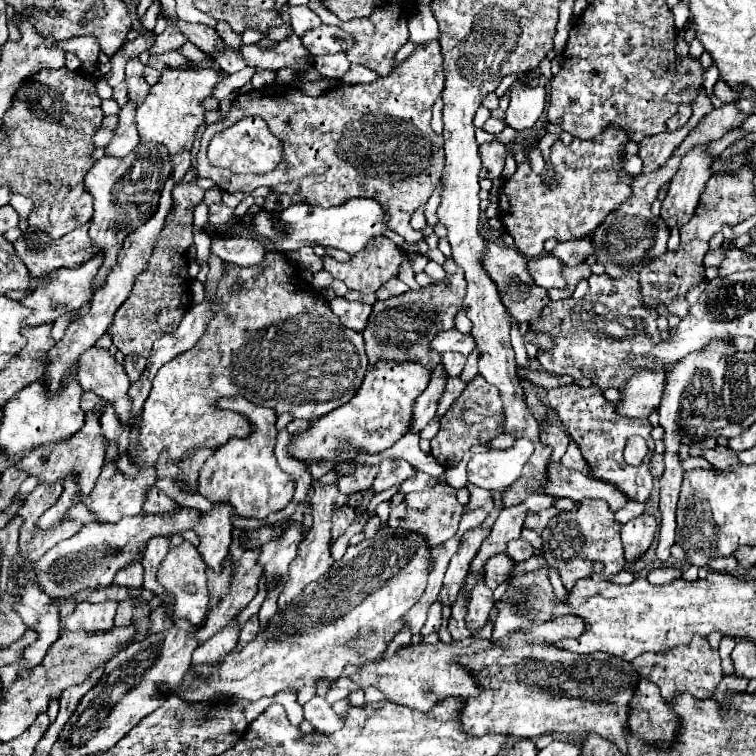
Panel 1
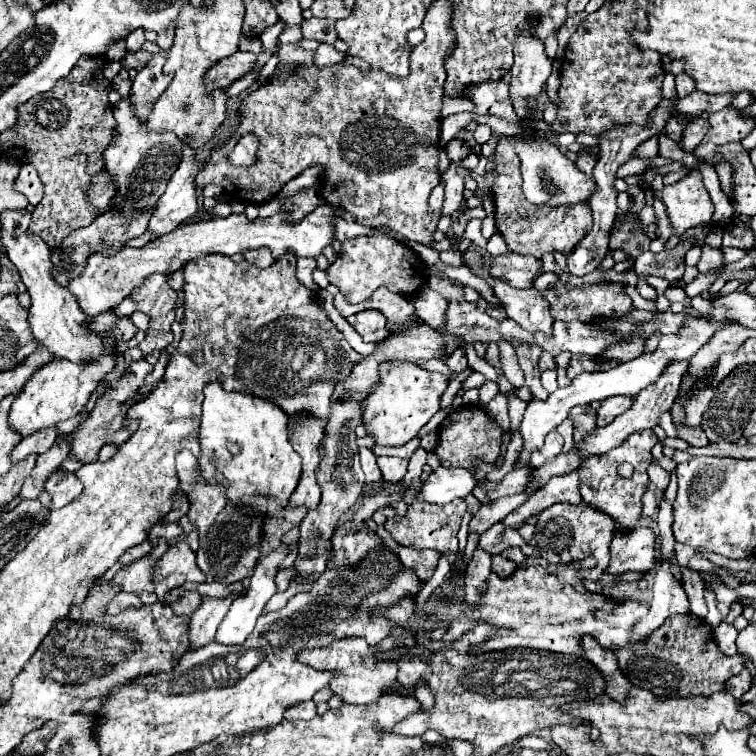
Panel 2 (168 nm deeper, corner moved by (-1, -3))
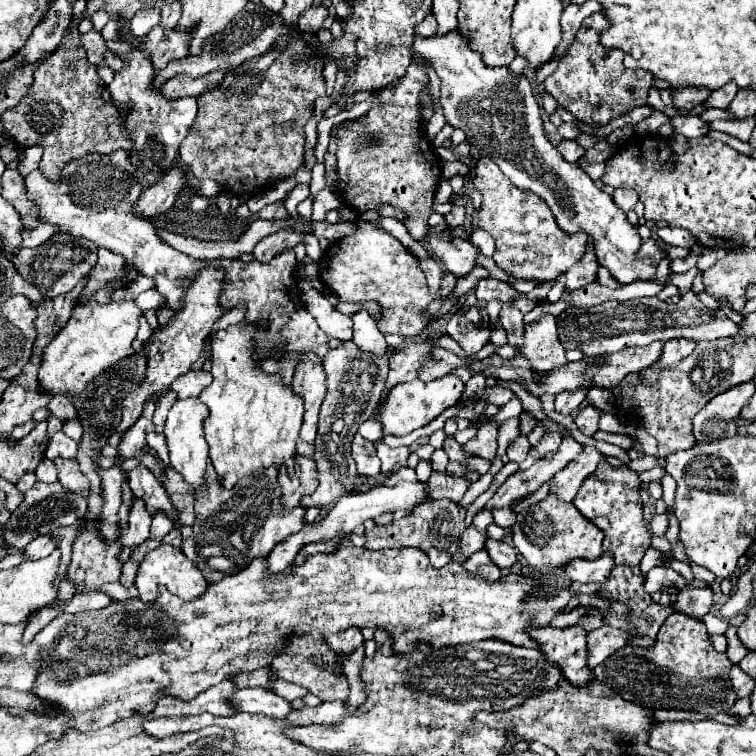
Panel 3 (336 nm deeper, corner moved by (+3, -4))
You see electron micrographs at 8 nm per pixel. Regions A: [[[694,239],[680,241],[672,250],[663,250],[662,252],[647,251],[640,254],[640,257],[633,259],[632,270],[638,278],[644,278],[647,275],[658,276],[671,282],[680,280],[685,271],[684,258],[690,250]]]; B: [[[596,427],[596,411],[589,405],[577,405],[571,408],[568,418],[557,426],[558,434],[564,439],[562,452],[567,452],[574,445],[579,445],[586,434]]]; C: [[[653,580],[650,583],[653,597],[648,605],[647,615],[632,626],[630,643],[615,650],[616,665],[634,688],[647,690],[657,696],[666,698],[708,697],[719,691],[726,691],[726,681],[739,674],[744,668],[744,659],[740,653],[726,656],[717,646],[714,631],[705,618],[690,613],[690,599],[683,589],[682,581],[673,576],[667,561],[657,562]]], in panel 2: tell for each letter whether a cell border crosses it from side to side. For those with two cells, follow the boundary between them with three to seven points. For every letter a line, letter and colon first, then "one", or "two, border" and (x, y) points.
A: one
B: two, border (568, 416), (572, 422), (572, 435), (575, 444)
C: two, border (689, 613), (671, 614), (645, 638), (630, 643)

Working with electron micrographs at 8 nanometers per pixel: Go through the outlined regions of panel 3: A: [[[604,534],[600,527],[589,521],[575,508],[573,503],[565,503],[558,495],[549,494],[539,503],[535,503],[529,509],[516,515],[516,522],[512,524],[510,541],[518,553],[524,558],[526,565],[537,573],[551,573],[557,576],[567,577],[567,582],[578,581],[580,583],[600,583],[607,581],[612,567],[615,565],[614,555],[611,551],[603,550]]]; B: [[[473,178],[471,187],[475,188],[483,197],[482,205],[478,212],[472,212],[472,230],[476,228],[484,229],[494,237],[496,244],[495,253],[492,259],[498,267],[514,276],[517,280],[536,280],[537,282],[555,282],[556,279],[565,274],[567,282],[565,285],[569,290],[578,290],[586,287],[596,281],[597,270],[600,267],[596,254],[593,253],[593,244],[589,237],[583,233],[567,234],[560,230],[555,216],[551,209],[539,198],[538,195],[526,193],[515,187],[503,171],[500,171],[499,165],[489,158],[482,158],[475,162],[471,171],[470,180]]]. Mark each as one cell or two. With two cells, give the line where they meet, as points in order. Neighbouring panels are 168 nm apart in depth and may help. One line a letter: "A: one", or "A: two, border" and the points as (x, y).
A: two, border (604, 550), (595, 559), (572, 559), (563, 568), (562, 575)
B: two, border (590, 240), (585, 244), (585, 250), (581, 257), (565, 274)

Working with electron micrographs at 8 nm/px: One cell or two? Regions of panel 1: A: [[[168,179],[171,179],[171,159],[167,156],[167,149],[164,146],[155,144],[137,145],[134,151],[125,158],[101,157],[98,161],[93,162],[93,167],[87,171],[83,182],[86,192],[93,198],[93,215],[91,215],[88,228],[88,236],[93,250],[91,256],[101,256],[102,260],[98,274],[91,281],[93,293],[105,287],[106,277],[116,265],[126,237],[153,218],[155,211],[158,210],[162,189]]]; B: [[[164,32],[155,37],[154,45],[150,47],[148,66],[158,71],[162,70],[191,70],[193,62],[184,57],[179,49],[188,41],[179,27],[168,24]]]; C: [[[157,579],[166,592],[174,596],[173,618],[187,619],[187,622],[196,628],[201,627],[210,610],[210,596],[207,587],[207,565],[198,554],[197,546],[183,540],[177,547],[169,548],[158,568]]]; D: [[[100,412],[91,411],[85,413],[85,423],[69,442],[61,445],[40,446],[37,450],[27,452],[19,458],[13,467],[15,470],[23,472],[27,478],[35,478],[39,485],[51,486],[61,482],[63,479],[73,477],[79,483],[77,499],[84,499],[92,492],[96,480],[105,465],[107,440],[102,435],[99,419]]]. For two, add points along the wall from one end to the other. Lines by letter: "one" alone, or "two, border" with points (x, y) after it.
A: one
B: two, border (178, 50), (164, 53), (151, 56)
C: one
D: one

